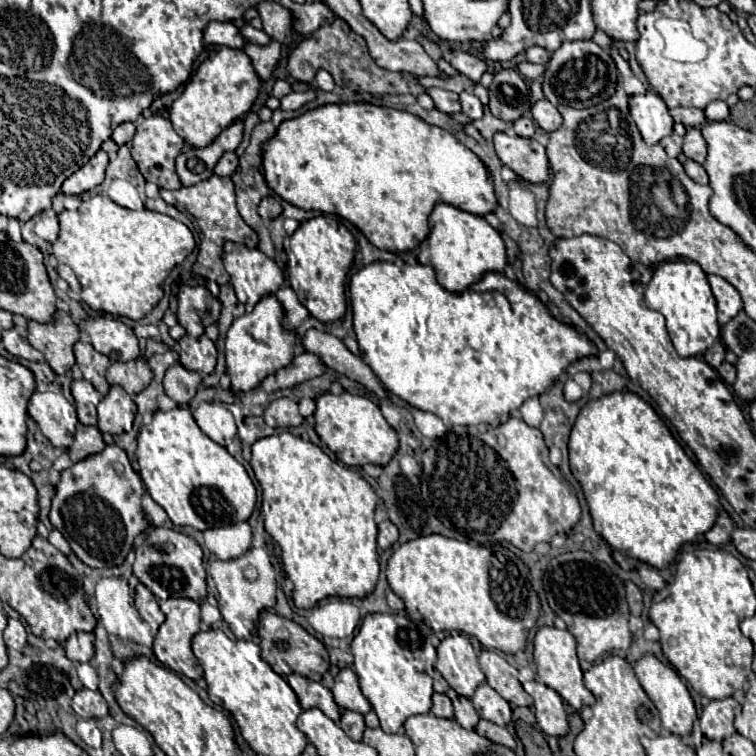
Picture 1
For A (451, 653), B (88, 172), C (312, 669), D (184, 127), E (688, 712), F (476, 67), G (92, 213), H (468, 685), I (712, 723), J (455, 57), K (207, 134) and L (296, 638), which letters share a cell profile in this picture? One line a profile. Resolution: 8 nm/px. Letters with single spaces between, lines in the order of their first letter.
A H
B
C L
D K
E
F J
G
I

